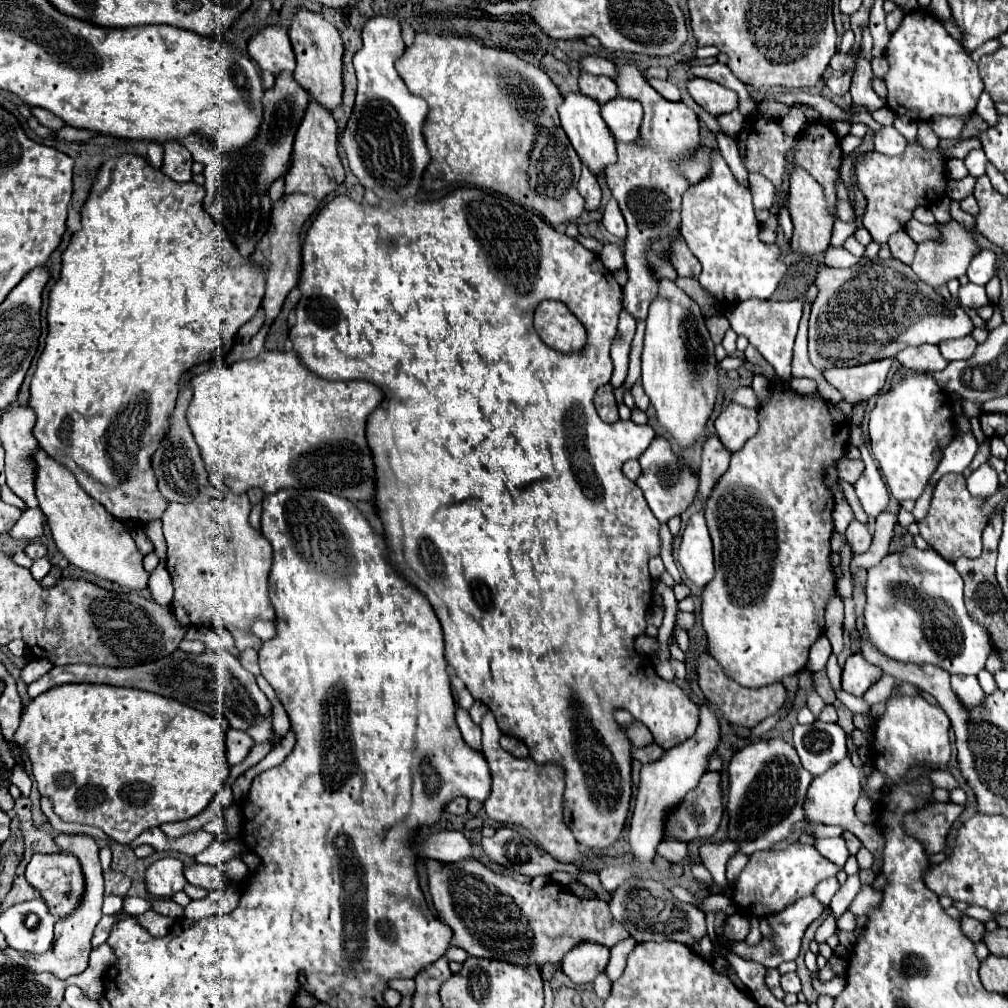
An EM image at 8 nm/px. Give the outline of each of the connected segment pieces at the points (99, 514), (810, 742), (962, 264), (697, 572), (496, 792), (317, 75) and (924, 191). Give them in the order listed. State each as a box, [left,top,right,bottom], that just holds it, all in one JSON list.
[[33,449,145,589],[793,723,847,775],[911,221,979,289],[679,511,715,587],[483,711,579,863],[289,9,343,111],[855,139,982,245]]

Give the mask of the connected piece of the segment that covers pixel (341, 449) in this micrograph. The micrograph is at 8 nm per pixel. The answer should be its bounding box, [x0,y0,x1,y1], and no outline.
[187,351,383,501]

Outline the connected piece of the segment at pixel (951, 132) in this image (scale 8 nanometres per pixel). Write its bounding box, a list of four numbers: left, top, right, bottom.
[929,115,971,139]

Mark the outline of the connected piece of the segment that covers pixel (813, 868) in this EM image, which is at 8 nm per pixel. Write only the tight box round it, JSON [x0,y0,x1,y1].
[733,843,841,917]

